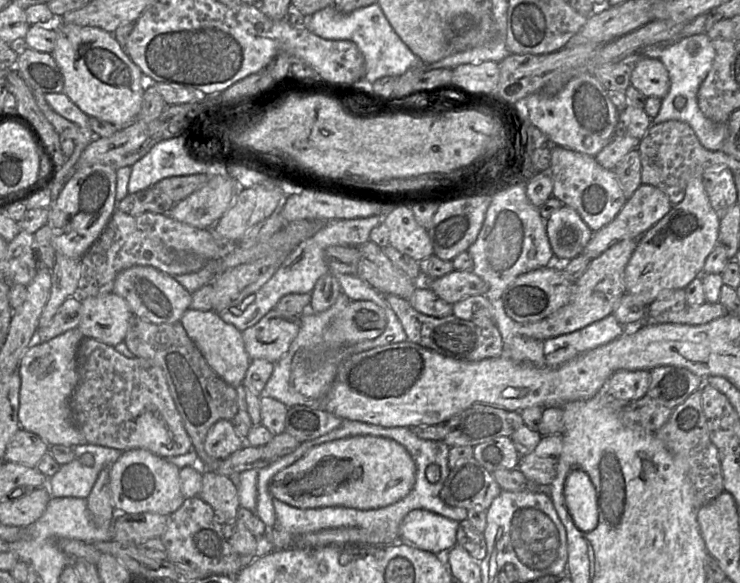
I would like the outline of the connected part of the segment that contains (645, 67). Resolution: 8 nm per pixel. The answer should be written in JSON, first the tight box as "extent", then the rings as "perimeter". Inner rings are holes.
{"extent":[630,53,670,99],"perimeter":[[[642,53],[631,73],[630,85],[648,97],[662,99],[670,88],[668,71],[653,53]]]}

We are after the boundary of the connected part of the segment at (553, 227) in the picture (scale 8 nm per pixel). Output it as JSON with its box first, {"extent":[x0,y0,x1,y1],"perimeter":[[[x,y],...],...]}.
{"extent":[546,205,593,263],"perimeter":[[[566,205],[551,214],[546,221],[546,233],[558,263],[566,263],[579,256],[593,234],[578,212]]]}

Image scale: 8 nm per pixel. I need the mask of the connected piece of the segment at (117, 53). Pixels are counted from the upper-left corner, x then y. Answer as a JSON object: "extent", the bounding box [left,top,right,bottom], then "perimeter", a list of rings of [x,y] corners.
{"extent":[52,19,145,127],"perimeter":[[[56,19],[57,42],[52,56],[54,57],[64,79],[63,93],[89,117],[124,127],[133,122],[139,115],[145,90],[141,85],[142,71],[136,66],[125,49],[112,33],[98,27],[82,27],[64,24]]]}

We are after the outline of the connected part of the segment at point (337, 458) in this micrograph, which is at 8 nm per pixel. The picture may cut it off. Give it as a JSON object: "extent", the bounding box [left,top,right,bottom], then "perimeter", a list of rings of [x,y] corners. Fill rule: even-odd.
{"extent":[269,436,415,510],"perimeter":[[[353,436],[313,447],[270,480],[269,492],[272,498],[301,509],[341,506],[370,510],[407,496],[415,478],[414,460],[403,445],[384,437]]]}

